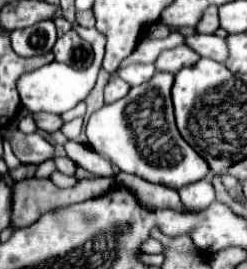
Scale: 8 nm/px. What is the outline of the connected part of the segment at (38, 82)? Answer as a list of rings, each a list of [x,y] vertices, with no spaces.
[[[74,22],[73,28],[76,32],[86,41],[90,41],[92,45],[92,51],[94,53],[94,59],[92,67],[88,69],[70,69],[68,65],[64,63],[58,63],[58,61],[52,61],[36,71],[30,71],[26,75],[22,75],[18,79],[18,93],[20,93],[20,99],[22,99],[22,105],[30,111],[30,113],[40,113],[40,111],[46,111],[46,113],[66,113],[68,109],[76,107],[80,101],[84,101],[88,97],[88,93],[92,91],[94,83],[96,83],[98,73],[102,67],[102,61],[105,54],[105,36],[98,31],[94,31],[94,34],[90,34],[90,29],[79,27]]]

